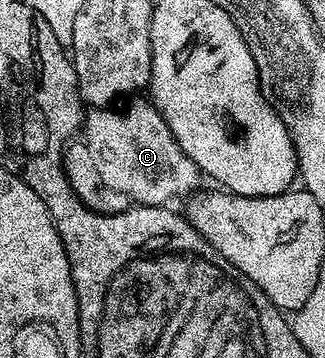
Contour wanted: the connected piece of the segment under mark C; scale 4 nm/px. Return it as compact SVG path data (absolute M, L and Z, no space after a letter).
M132 105L129 109L120 107L92 107L87 110L82 126L82 137L88 144L88 153L96 164L96 173L100 181L112 193L121 193L125 202L136 205L159 205L172 203L175 197L187 198L197 192L199 181L202 181L200 168L188 158L186 151L178 145L178 139L170 131L166 119L157 111L155 105Z

